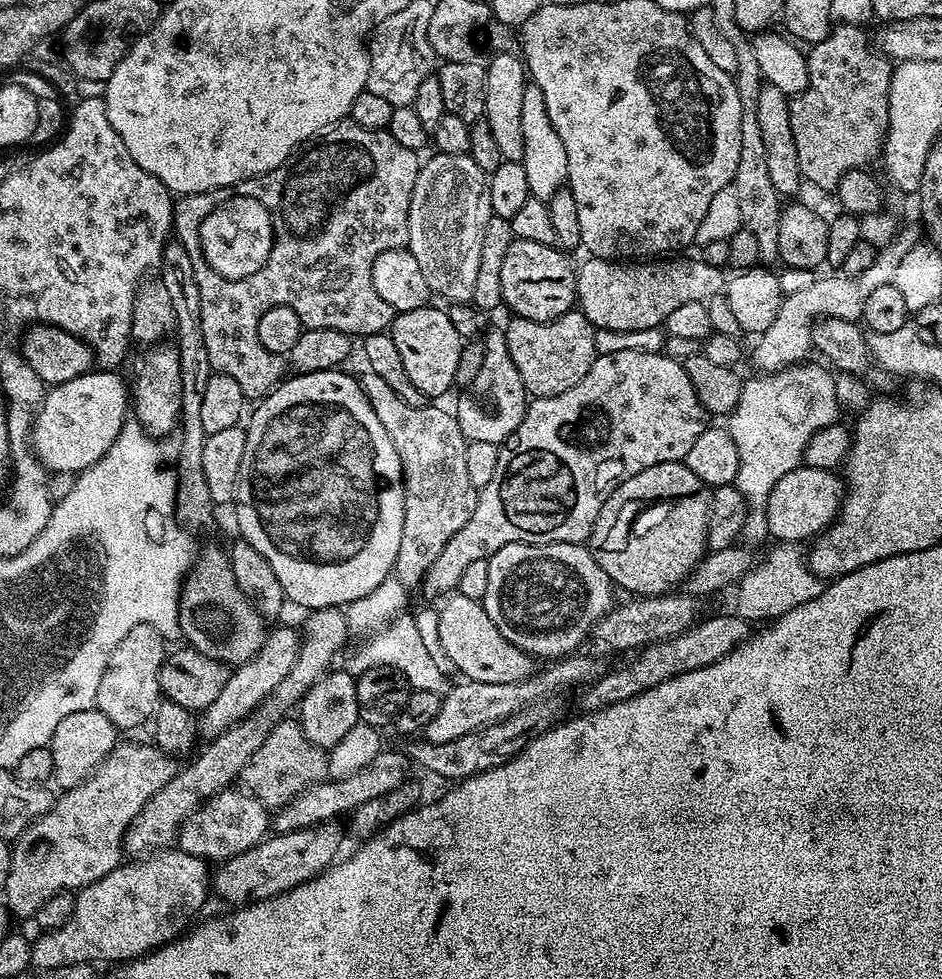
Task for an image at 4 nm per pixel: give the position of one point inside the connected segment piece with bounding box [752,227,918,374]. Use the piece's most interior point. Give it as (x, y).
(786, 342)

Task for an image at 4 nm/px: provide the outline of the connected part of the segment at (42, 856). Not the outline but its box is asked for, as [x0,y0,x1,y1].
[2,743,178,917]

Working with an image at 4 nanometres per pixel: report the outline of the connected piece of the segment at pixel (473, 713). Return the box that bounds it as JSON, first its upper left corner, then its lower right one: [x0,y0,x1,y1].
[422,654,598,742]

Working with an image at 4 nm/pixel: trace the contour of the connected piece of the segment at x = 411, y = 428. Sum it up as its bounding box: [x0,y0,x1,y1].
[364,382,478,589]

